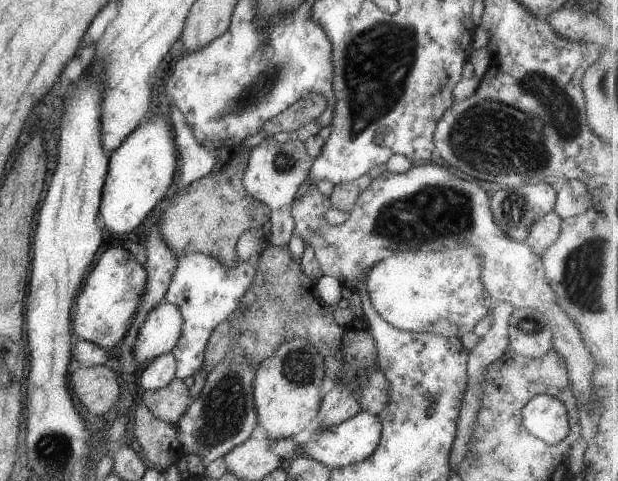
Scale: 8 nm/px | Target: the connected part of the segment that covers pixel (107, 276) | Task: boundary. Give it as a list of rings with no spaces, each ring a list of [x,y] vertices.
[[[109,248],[109,250],[101,252],[87,273],[81,292],[79,292],[79,296],[75,299],[72,313],[75,339],[85,339],[97,346],[103,347],[107,351],[110,348],[115,348],[132,327],[132,320],[140,308],[141,297],[146,291],[147,283],[148,272],[145,270],[144,264],[138,262],[131,252],[127,252],[125,248]]]

